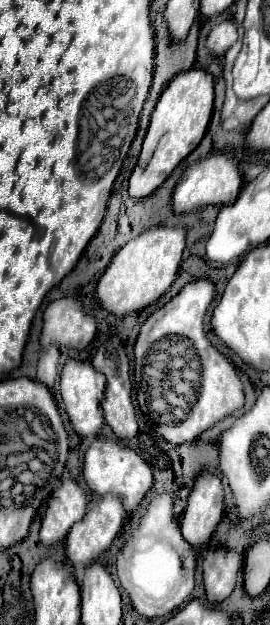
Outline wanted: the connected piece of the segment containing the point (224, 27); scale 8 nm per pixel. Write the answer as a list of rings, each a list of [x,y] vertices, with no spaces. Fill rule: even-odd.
[[[223,21],[211,29],[211,33],[207,37],[207,49],[213,55],[223,57],[227,53],[227,49],[235,45],[235,41],[237,41],[237,29],[235,29],[233,21]]]

